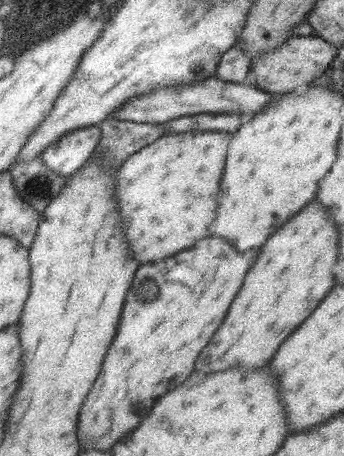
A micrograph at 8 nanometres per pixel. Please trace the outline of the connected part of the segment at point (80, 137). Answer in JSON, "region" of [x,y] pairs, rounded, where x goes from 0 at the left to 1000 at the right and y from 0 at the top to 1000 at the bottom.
{"region":[[[250,276],[148,311],[119,333],[119,355],[189,393],[227,377],[276,331],[291,305],[285,276]]]}

